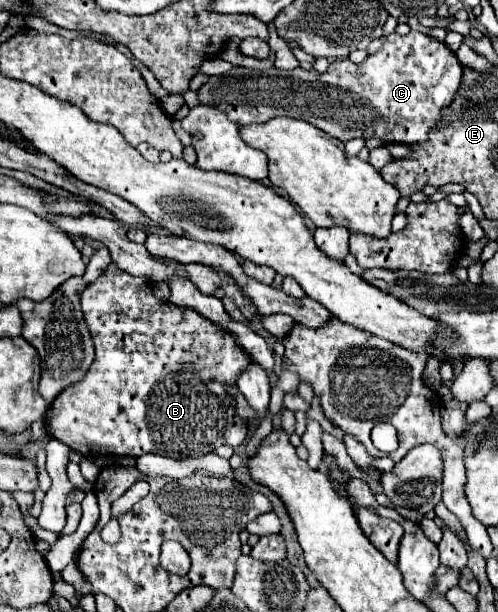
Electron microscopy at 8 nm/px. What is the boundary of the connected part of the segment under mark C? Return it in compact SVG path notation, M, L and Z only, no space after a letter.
M397 32L389 34L383 46L367 56L361 64L353 64L349 58L333 60L329 70L319 74L315 70L303 72L301 68L283 72L283 70L265 70L265 72L233 72L221 76L209 76L209 80L197 90L199 104L217 106L231 122L251 124L251 122L265 122L273 116L289 116L311 122L313 126L325 130L333 138L347 142L353 138L377 138L383 144L417 144L427 142L427 134L433 130L435 122L439 122L439 114L447 108L463 80L463 66L459 64L457 56L439 40L421 34L409 32L401 36Z

